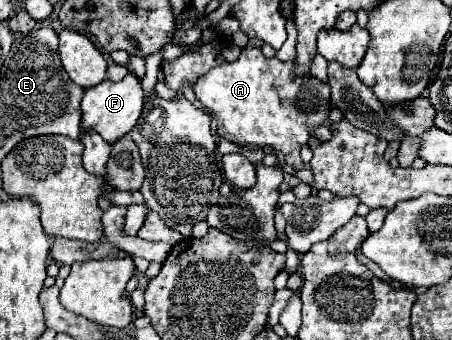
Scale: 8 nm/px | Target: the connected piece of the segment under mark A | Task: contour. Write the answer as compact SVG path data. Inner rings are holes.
M251 46L241 50L239 60L223 62L203 74L193 92L215 116L221 138L241 146L281 152L285 162L297 170L301 170L299 150L313 136L313 130L327 122L331 106L329 84L315 76L293 76L293 62L265 58L261 48Z

